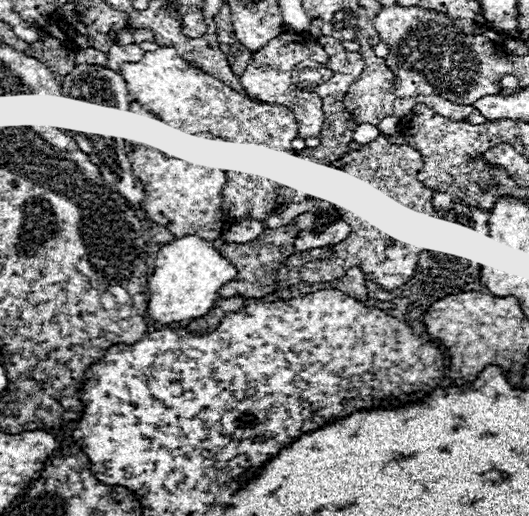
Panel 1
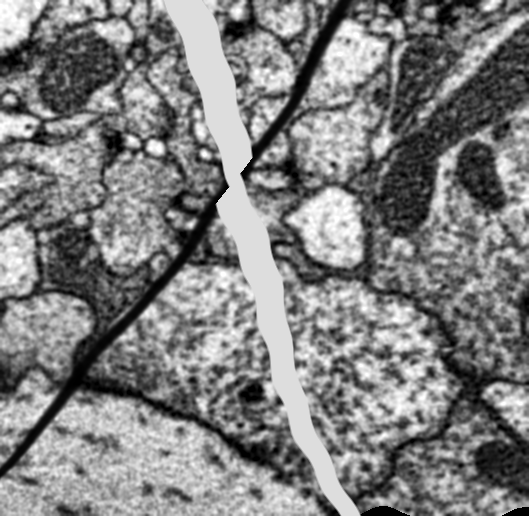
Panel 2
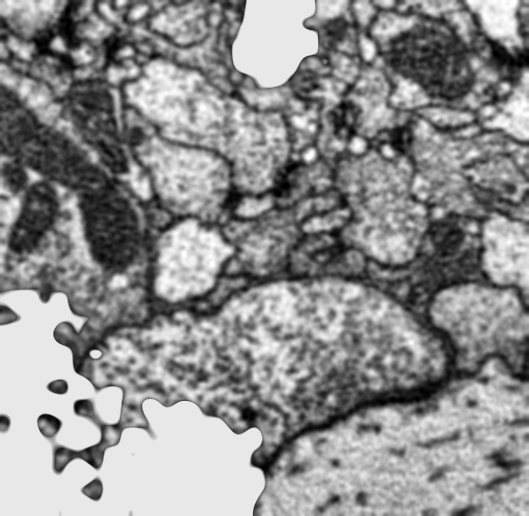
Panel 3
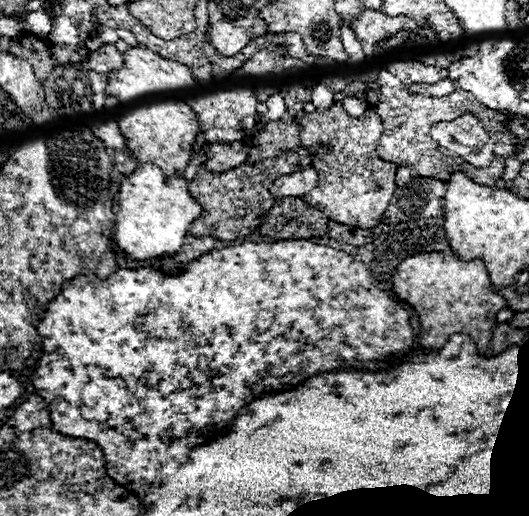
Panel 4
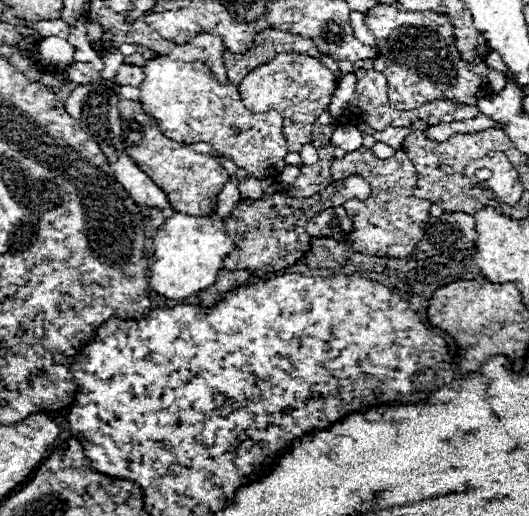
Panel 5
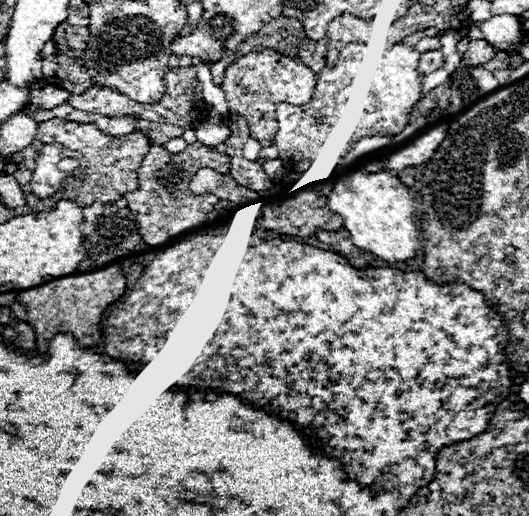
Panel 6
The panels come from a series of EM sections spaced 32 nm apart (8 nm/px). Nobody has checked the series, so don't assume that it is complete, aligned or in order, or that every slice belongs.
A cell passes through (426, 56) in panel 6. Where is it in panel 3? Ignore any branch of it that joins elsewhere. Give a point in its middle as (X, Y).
(127, 70)

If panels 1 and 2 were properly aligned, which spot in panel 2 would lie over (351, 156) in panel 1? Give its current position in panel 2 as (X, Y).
(170, 172)

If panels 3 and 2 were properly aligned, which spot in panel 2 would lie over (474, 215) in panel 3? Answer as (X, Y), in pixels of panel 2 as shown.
(44, 222)

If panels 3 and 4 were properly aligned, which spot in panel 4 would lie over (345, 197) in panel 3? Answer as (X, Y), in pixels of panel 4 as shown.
(312, 157)

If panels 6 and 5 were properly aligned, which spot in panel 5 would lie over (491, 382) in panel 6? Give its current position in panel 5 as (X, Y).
(86, 418)

